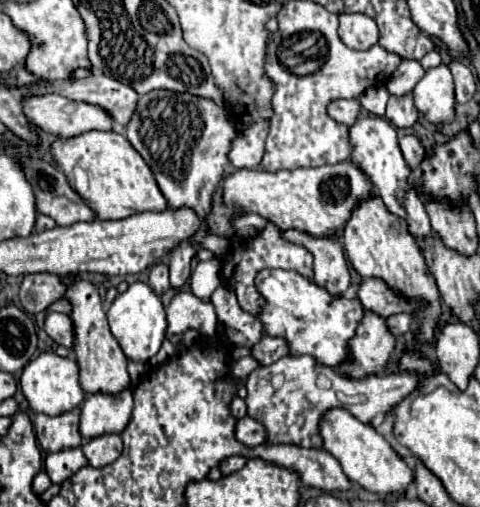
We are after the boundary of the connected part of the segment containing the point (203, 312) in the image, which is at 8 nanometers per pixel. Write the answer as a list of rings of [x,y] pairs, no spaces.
[[[181,290],[173,296],[171,304],[167,306],[167,334],[171,336],[177,332],[185,332],[189,328],[211,338],[213,344],[219,348],[219,344],[215,342],[219,322],[213,304],[199,302],[199,298],[195,298],[191,292]]]

